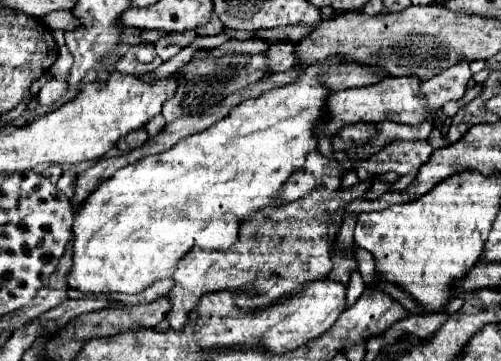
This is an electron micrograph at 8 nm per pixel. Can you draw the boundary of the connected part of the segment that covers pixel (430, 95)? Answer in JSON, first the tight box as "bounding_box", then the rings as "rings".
{"bounding_box":[420,60,472,108],"rings":[[[460,60],[460,64],[446,68],[444,72],[436,74],[430,80],[422,82],[420,94],[428,98],[428,104],[432,108],[440,108],[450,100],[458,100],[466,92],[466,82],[470,80],[472,72],[468,66],[468,60]]]}

